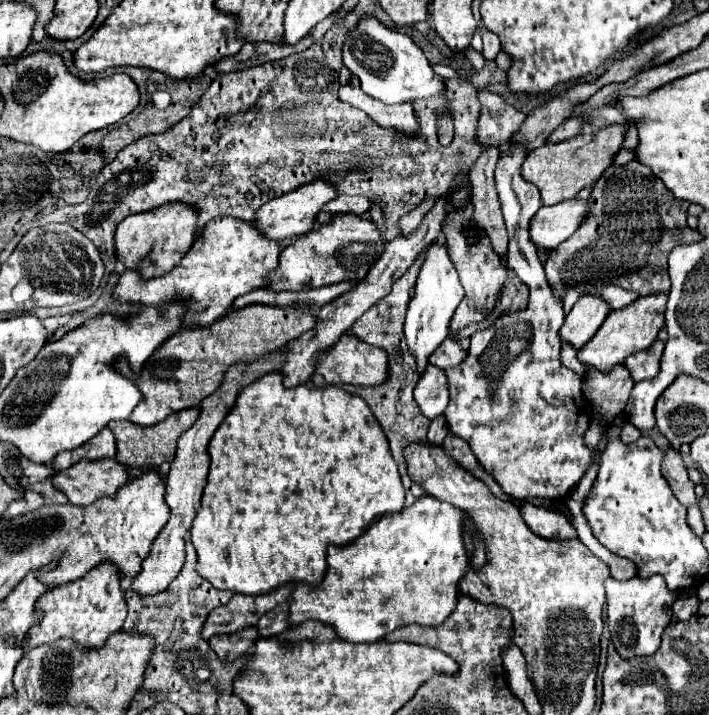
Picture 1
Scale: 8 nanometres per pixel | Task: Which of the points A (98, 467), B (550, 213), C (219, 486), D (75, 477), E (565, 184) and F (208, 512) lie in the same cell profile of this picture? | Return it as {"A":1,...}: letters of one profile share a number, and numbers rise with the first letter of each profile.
{"A":1,"B":2,"C":3,"D":1,"E":4,"F":3}

